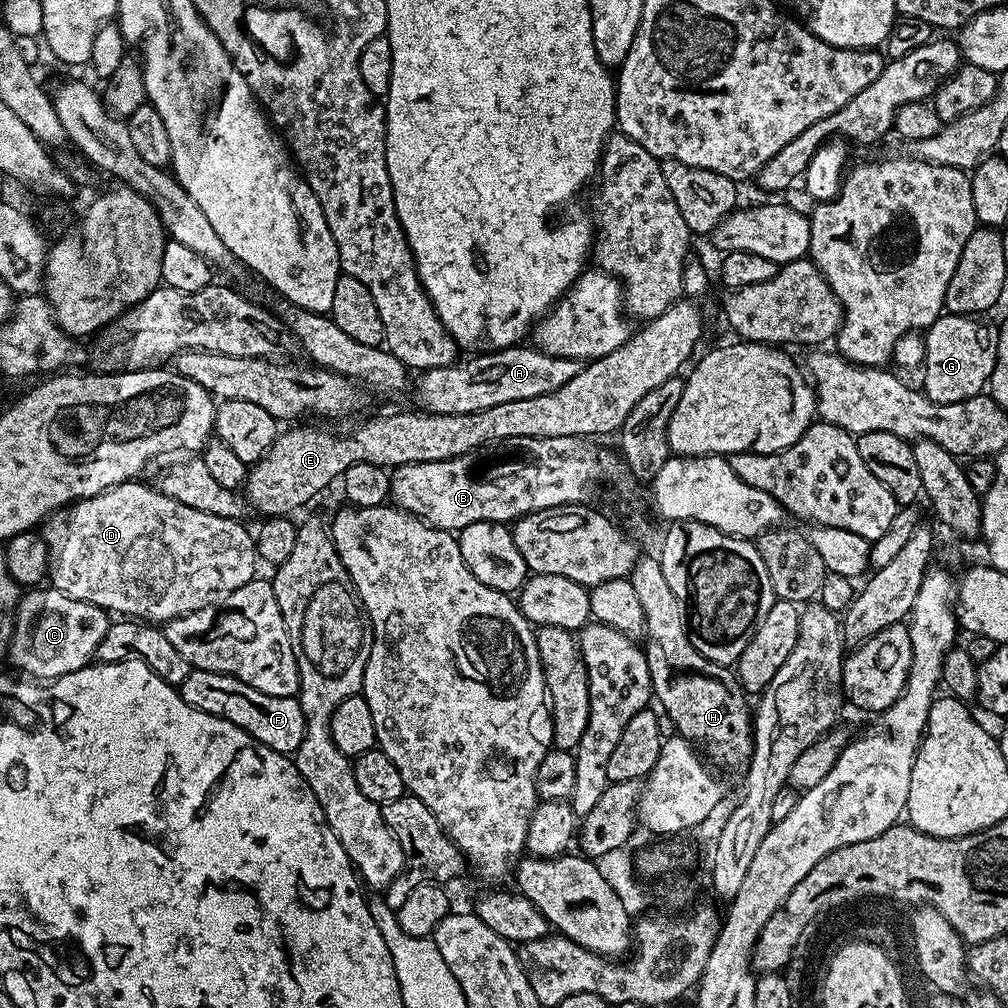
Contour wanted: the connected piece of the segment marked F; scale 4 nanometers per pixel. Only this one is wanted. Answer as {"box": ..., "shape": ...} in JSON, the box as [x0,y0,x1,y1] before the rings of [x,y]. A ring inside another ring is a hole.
{"box":[178,668,304,754],"shape":[[[192,668],[186,682],[178,685],[178,691],[190,706],[206,714],[214,714],[226,722],[234,722],[234,726],[246,730],[246,734],[270,746],[270,750],[292,754],[304,740],[304,715],[296,696],[262,694],[262,690],[254,690],[254,686],[246,686],[246,682],[230,674],[201,668]]]}

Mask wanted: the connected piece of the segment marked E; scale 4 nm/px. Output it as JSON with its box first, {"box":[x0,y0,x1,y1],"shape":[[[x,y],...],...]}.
{"box":[247,299,704,518],"shape":[[[691,299],[677,300],[661,316],[647,321],[641,327],[644,328],[641,332],[633,331],[628,341],[618,346],[618,350],[591,361],[587,366],[581,367],[580,372],[574,374],[570,382],[566,382],[566,386],[558,386],[558,390],[542,394],[538,398],[522,398],[522,402],[502,402],[502,406],[490,406],[490,410],[474,414],[438,414],[415,410],[416,412],[396,412],[393,416],[372,416],[345,436],[335,436],[324,428],[292,428],[289,432],[281,431],[263,458],[249,467],[247,503],[255,511],[257,508],[261,512],[259,515],[264,518],[288,516],[295,508],[310,503],[323,488],[339,481],[344,471],[354,466],[354,462],[374,462],[385,466],[421,464],[449,460],[467,452],[475,452],[478,448],[496,446],[501,443],[499,440],[556,440],[559,436],[604,436],[607,432],[619,433],[626,418],[630,418],[630,410],[634,410],[634,406],[638,406],[638,402],[642,402],[642,398],[646,398],[646,394],[650,394],[654,386],[662,386],[662,382],[677,375],[681,371],[680,367],[693,359],[692,351],[704,332],[704,316],[699,307],[701,305]]]}

